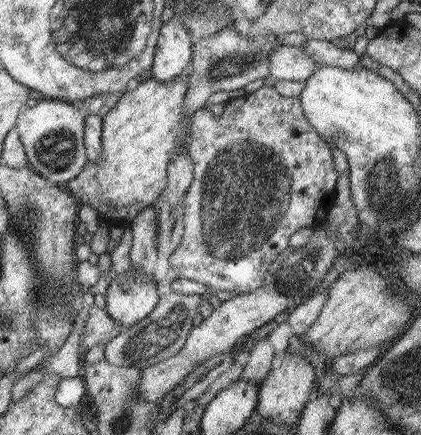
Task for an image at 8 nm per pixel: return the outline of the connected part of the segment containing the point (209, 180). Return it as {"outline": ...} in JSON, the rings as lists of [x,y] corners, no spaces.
{"outline":[[[265,84],[257,91],[247,94],[247,97],[239,97],[230,99],[224,108],[223,113],[215,116],[213,112],[203,107],[193,112],[191,119],[191,136],[189,136],[189,157],[193,163],[193,180],[189,190],[181,202],[181,213],[183,214],[183,236],[181,242],[173,254],[169,257],[169,269],[166,275],[165,284],[175,279],[183,278],[197,281],[201,285],[211,287],[213,292],[230,291],[233,295],[244,294],[255,291],[263,285],[265,274],[267,274],[270,266],[275,262],[278,254],[289,247],[289,238],[291,234],[299,229],[315,227],[322,222],[336,201],[336,182],[337,171],[333,164],[333,147],[329,145],[323,136],[309,124],[303,108],[301,108],[301,100],[298,97],[283,97],[272,85]]]}

